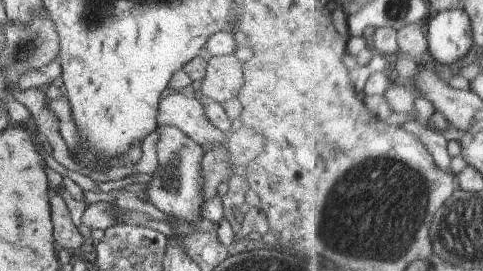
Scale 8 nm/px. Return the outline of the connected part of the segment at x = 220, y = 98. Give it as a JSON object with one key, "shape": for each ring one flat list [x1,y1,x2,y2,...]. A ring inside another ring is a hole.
{"shape":[[233,54,212,56,205,65,203,79,196,86,197,93,222,105,237,96,243,85,242,78,241,61]]}

